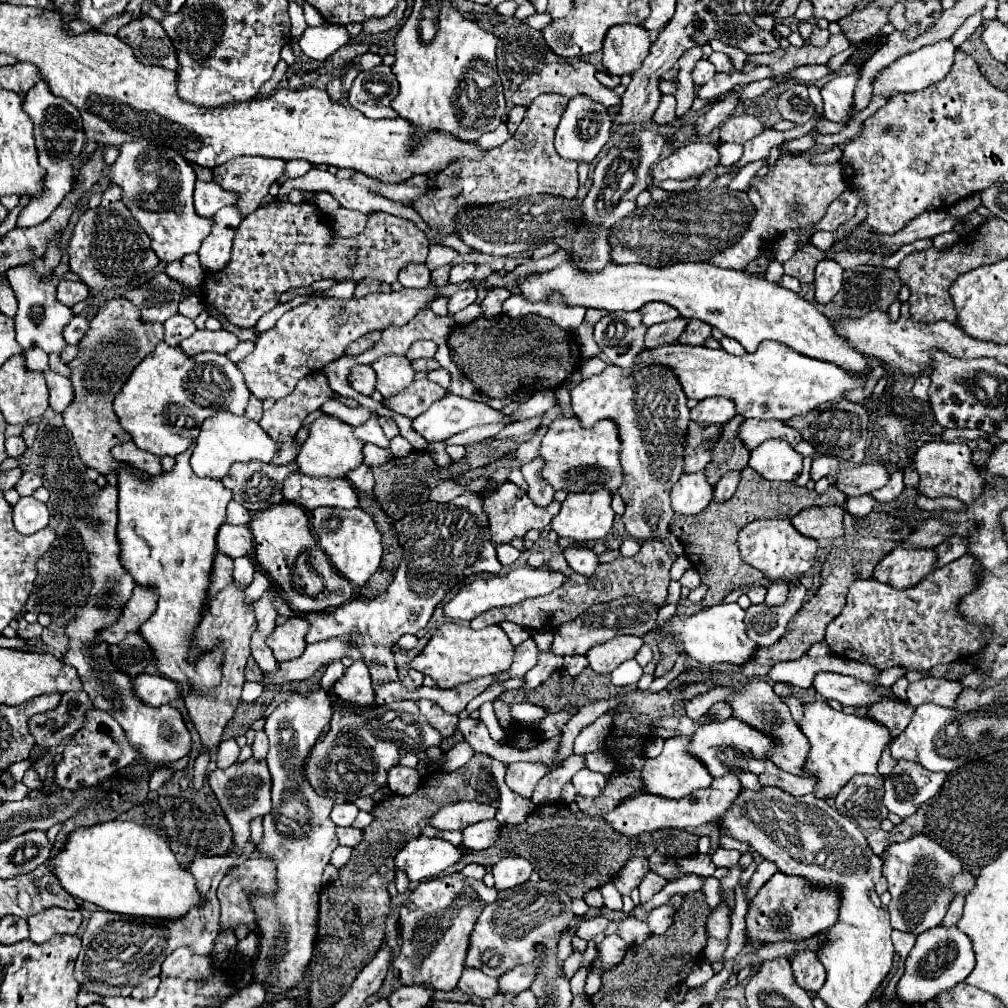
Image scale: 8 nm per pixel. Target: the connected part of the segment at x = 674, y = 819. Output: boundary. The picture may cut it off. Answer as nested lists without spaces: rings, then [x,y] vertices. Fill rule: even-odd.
[[[735,774],[721,776],[711,782],[709,788],[695,790],[683,800],[663,800],[661,796],[647,796],[647,794],[635,794],[631,800],[621,802],[617,808],[613,808],[609,814],[603,816],[603,820],[625,836],[637,836],[643,832],[655,832],[655,830],[667,830],[667,828],[695,828],[705,822],[715,822],[727,808],[731,806],[731,800],[739,796],[741,784]]]

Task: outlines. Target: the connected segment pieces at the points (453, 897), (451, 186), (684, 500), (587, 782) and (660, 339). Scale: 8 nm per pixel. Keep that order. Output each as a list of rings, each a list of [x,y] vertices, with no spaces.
[[[459,874],[421,882],[399,908],[399,936],[403,946],[391,962],[399,984],[429,984],[433,990],[457,988],[459,976],[463,972],[463,954],[467,952],[467,936],[475,926],[483,906],[495,898],[495,888],[487,888],[481,880],[461,878]]]
[[[539,96],[533,100],[533,104],[527,108],[523,122],[519,124],[517,132],[511,140],[507,140],[503,146],[489,150],[477,160],[455,160],[445,170],[441,170],[433,180],[433,190],[415,200],[413,210],[423,218],[423,222],[437,232],[435,238],[429,240],[429,244],[441,244],[445,236],[459,234],[455,228],[455,216],[461,208],[467,206],[491,206],[497,202],[505,202],[509,198],[529,196],[529,194],[551,194],[551,196],[563,196],[563,198],[575,198],[577,194],[577,164],[571,164],[571,160],[559,158],[553,146],[555,128],[561,120],[561,114],[567,108],[565,96]]]
[[[705,472],[683,474],[671,488],[671,506],[675,514],[693,516],[699,514],[713,500],[713,488],[707,482]]]
[[[579,770],[575,776],[573,776],[573,784],[575,784],[575,790],[577,794],[581,796],[587,796],[587,798],[597,798],[603,788],[605,788],[605,782],[607,778],[599,772],[593,772],[593,770]]]
[[[681,316],[669,324],[657,324],[651,326],[645,334],[645,350],[653,350],[659,346],[667,346],[667,344],[675,344],[679,334],[683,332],[683,328],[687,326],[687,320],[683,320]]]

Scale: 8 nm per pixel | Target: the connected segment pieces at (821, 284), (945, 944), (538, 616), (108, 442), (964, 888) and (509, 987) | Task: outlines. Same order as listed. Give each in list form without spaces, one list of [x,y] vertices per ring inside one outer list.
[[[834,260],[819,262],[815,268],[815,300],[819,304],[827,304],[835,298],[843,285],[842,267]]]
[[[957,926],[929,928],[917,936],[917,942],[907,956],[905,974],[897,984],[897,996],[909,1004],[925,1004],[927,1000],[933,1000],[941,992],[963,982],[971,974],[973,966],[975,954],[971,948],[971,940],[965,932],[961,932]]]
[[[647,540],[643,542],[641,550],[645,550],[645,560],[641,558],[625,558],[619,556],[609,564],[599,564],[597,572],[593,576],[583,576],[573,572],[567,564],[563,554],[555,554],[549,560],[549,569],[555,569],[561,572],[563,576],[567,576],[567,582],[563,582],[557,590],[553,590],[547,596],[537,596],[531,600],[523,600],[519,604],[513,606],[503,606],[503,608],[491,608],[487,612],[483,612],[481,616],[471,620],[471,628],[479,630],[483,626],[491,626],[491,624],[499,624],[503,620],[509,620],[513,624],[519,624],[527,630],[541,630],[541,632],[553,632],[557,630],[563,622],[571,622],[577,616],[581,616],[587,608],[591,608],[593,604],[601,604],[601,602],[611,602],[615,598],[621,596],[635,596],[641,600],[647,600],[655,606],[663,606],[665,598],[667,598],[667,586],[669,586],[669,570],[671,570],[671,558],[667,554],[667,548],[661,540]]]
[[[113,298],[103,302],[89,322],[87,334],[77,344],[79,354],[67,364],[71,370],[71,384],[75,392],[75,400],[63,412],[65,428],[73,434],[73,442],[77,446],[79,458],[87,468],[95,468],[99,474],[107,474],[123,466],[123,462],[113,460],[111,448],[123,442],[129,442],[131,436],[123,432],[115,412],[113,398],[127,382],[135,366],[149,356],[155,346],[163,340],[163,324],[161,322],[143,322],[141,312],[127,298]]]
[[[963,870],[955,880],[953,880],[953,892],[955,894],[967,894],[967,892],[971,892],[971,888],[973,888],[973,884],[975,884],[975,876],[971,874],[971,872],[967,872],[967,870]]]
[[[523,964],[523,966],[517,966],[509,972],[505,972],[501,978],[499,978],[499,988],[501,992],[523,992],[523,990],[529,990],[531,984],[533,984],[533,978],[537,976],[537,968],[531,964]]]

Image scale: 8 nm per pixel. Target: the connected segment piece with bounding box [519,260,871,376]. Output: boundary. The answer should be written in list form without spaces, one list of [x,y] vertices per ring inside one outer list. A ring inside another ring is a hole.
[[[567,260],[551,272],[531,274],[519,282],[519,288],[529,300],[545,300],[547,292],[559,292],[571,306],[603,308],[607,312],[639,310],[647,302],[665,302],[677,308],[683,318],[695,318],[719,328],[725,336],[735,338],[745,352],[755,352],[761,342],[775,340],[803,356],[837,364],[853,376],[863,376],[871,370],[869,362],[837,334],[833,322],[799,294],[771,284],[765,278],[751,278],[745,272],[715,268],[707,262],[673,264],[663,268],[645,264],[615,266],[611,262],[603,272],[583,274]]]

